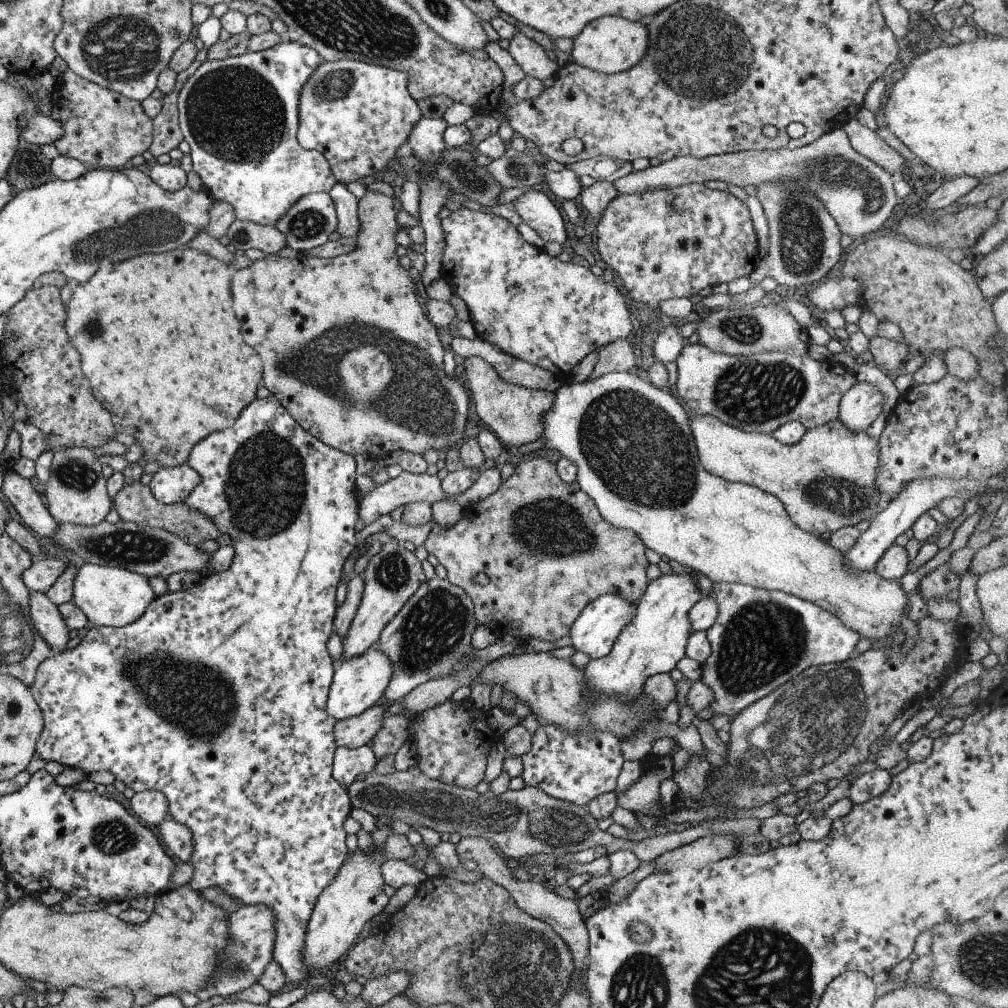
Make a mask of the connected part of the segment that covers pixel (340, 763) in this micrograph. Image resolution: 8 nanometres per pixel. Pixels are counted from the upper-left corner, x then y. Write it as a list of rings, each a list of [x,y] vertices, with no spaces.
[[[367,745],[356,749],[339,746],[333,751],[331,777],[346,789],[355,781],[357,774],[370,775],[373,773],[375,760],[376,757]]]

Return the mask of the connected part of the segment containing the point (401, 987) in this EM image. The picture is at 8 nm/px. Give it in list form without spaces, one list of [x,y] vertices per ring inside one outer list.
[[[389,972],[383,976],[375,976],[363,983],[363,990],[357,998],[371,1006],[381,1006],[393,996],[407,990],[411,974],[409,972]]]

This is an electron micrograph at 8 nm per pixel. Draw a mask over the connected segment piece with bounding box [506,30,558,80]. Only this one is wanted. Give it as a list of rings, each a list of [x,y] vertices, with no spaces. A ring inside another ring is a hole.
[[[515,30],[509,38],[507,52],[515,60],[515,64],[523,70],[523,74],[533,78],[549,78],[557,70],[556,62],[547,59],[546,51],[535,41]]]

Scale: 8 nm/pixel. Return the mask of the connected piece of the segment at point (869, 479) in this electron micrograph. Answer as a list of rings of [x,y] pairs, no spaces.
[[[688,412],[689,430],[693,434],[698,462],[705,472],[723,480],[748,484],[777,498],[787,516],[801,528],[803,532],[825,534],[838,528],[854,526],[861,520],[871,520],[877,512],[881,512],[889,504],[891,496],[881,495],[875,488],[877,476],[877,442],[864,431],[851,432],[843,428],[838,419],[822,424],[817,428],[806,429],[795,444],[784,445],[777,442],[770,434],[745,432],[733,428],[712,416],[703,416]]]

